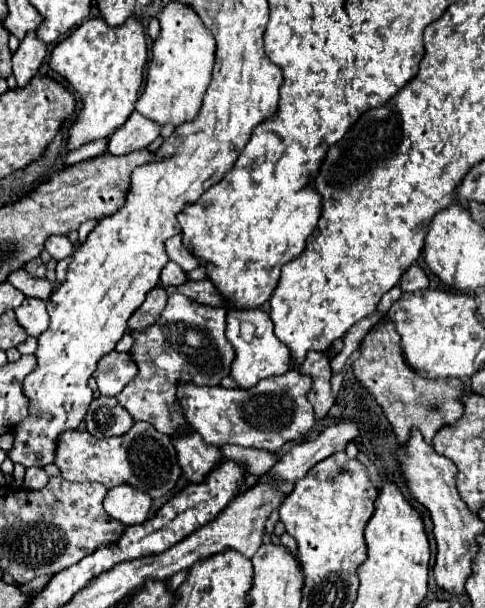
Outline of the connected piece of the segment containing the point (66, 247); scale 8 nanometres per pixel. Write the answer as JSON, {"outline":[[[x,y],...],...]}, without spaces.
{"outline":[[[64,235],[50,237],[46,241],[46,251],[52,255],[52,259],[60,261],[60,259],[64,259],[64,257],[68,257],[72,253],[72,241],[68,237],[64,237]]]}

